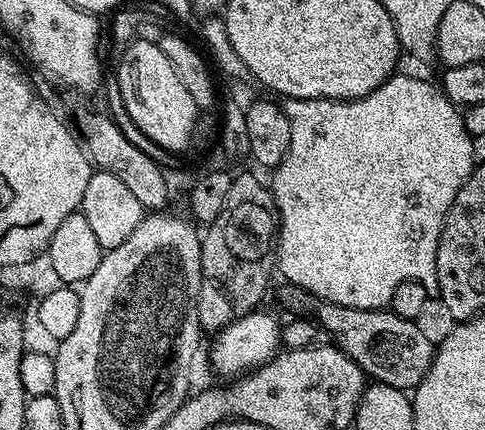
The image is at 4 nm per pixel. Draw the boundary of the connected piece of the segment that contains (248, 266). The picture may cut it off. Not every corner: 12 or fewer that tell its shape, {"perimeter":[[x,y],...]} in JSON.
{"perimeter":[[234,176],[201,238],[199,323],[254,312],[275,273],[270,186]]}

